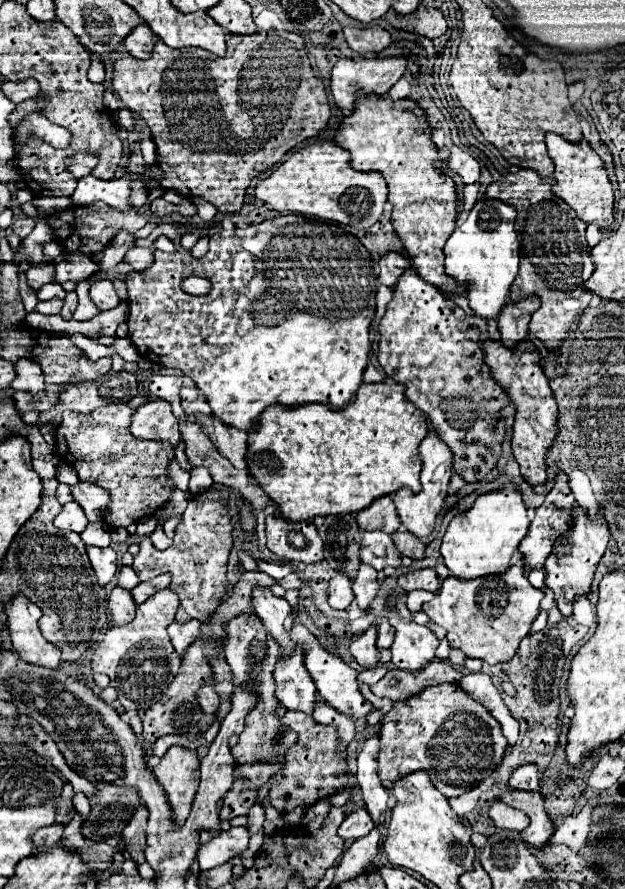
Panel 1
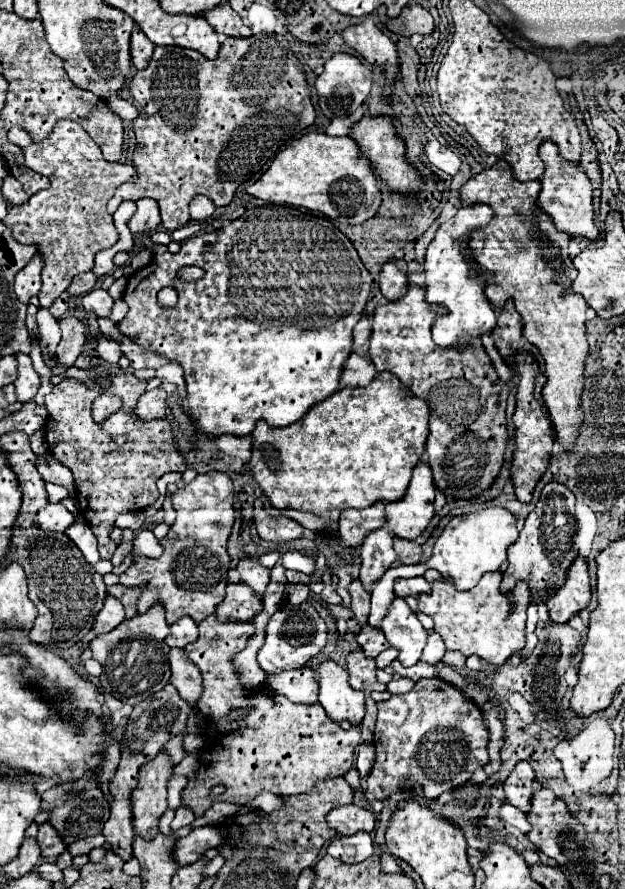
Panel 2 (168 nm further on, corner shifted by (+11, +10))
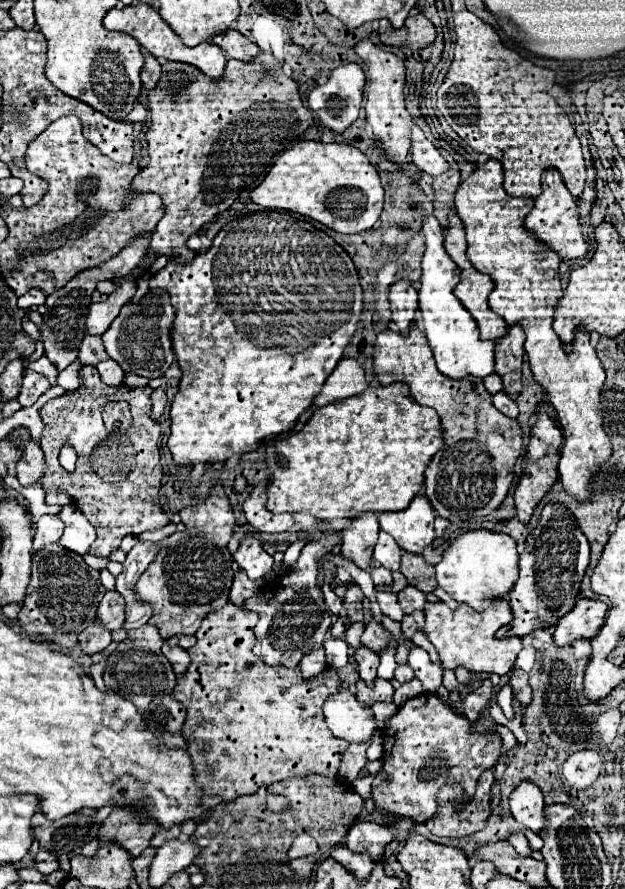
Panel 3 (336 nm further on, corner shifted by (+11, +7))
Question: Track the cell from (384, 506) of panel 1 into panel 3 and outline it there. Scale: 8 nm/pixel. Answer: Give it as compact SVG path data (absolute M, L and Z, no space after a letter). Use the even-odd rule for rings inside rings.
M363 513L355 517L343 531L343 557L351 559L359 569L371 571L371 555L379 533L375 513Z

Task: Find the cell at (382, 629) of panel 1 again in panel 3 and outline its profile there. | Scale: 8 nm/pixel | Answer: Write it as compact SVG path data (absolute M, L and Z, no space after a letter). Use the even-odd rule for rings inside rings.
M359 647L355 651L355 661L359 667L359 675L361 679L371 687L371 683L375 683L377 679L377 667L379 667L379 655L373 653L367 647Z

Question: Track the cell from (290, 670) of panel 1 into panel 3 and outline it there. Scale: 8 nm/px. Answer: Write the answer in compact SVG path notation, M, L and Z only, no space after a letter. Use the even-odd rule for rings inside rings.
M329 533L309 541L301 551L295 569L281 573L271 587L247 601L247 609L257 611L259 615L259 623L253 629L257 637L253 653L259 655L267 665L293 667L299 663L301 655L323 645L323 639L331 627L331 615L323 603L323 593L317 583L317 565L337 543L341 543L341 533Z

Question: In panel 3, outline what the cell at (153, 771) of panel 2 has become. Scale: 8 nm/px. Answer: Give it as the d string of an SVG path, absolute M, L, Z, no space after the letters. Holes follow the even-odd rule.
M115 807L111 815L101 823L97 839L101 847L105 843L117 843L123 849L127 849L131 857L137 857L149 847L149 841L157 831L159 831L157 823L139 823L133 811Z

